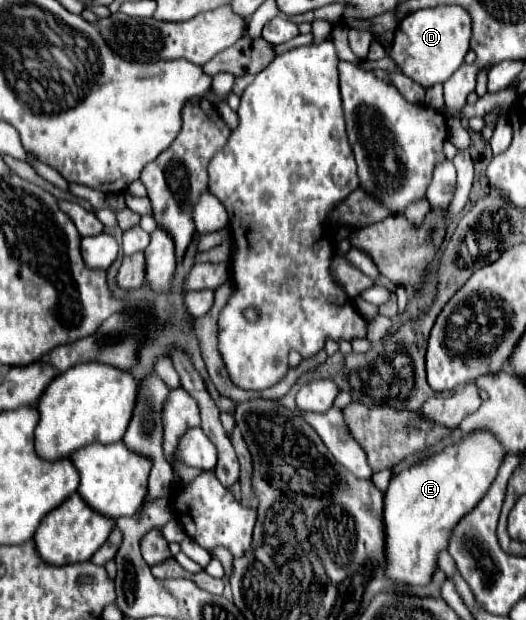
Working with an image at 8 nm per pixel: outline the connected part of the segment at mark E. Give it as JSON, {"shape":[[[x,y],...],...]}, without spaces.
{"shape":[[[476,430],[466,434],[458,444],[444,448],[438,454],[432,454],[414,466],[396,474],[384,496],[384,526],[386,526],[386,576],[408,582],[408,584],[428,584],[432,572],[436,570],[436,556],[440,550],[446,550],[452,528],[466,516],[492,486],[500,464],[504,462],[504,448],[490,430]]]}

